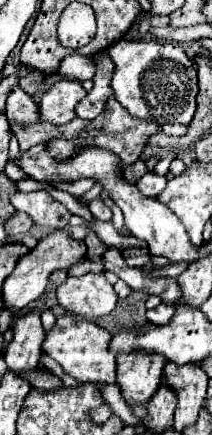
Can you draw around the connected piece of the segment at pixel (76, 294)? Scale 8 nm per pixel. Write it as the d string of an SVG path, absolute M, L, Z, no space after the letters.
M103 273L67 277L67 281L57 287L57 299L65 311L85 319L109 315L117 303L113 285Z

